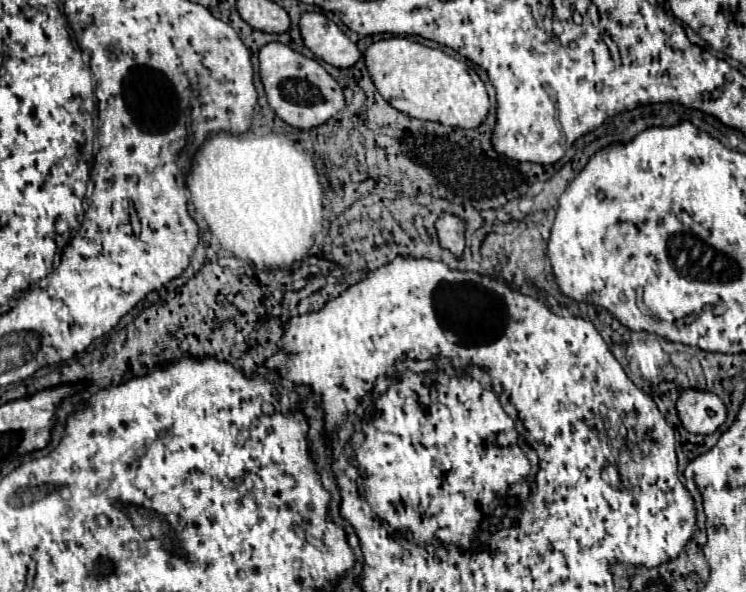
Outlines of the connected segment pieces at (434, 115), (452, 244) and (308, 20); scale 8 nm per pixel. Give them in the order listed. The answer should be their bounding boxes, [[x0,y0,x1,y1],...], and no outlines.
[[365,38,489,130],[435,214,466,254],[299,12,361,68]]

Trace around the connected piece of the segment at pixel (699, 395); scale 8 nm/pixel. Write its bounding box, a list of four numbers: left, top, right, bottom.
[677,388,727,436]

